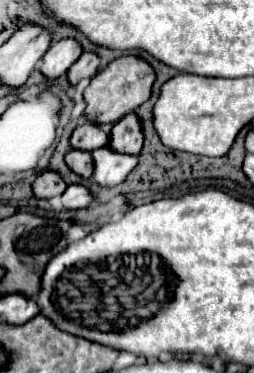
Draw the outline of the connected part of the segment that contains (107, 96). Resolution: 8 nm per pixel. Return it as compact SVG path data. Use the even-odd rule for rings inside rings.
M120 57L112 61L102 73L92 77L90 85L84 89L84 117L100 127L116 123L120 117L132 113L136 107L140 107L144 101L148 101L150 91L154 83L154 71L152 67L140 59L140 57Z

